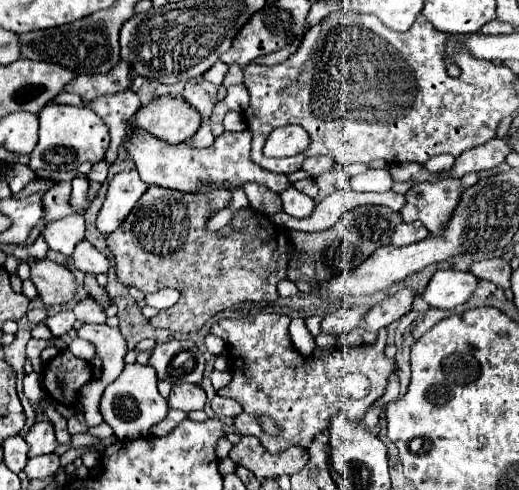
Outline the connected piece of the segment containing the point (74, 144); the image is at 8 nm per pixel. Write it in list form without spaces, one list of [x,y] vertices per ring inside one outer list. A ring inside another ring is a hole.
[[[49,102],[39,112],[39,142],[31,152],[31,168],[47,172],[75,170],[79,164],[97,164],[109,148],[109,130],[105,122],[87,106],[65,106]]]

